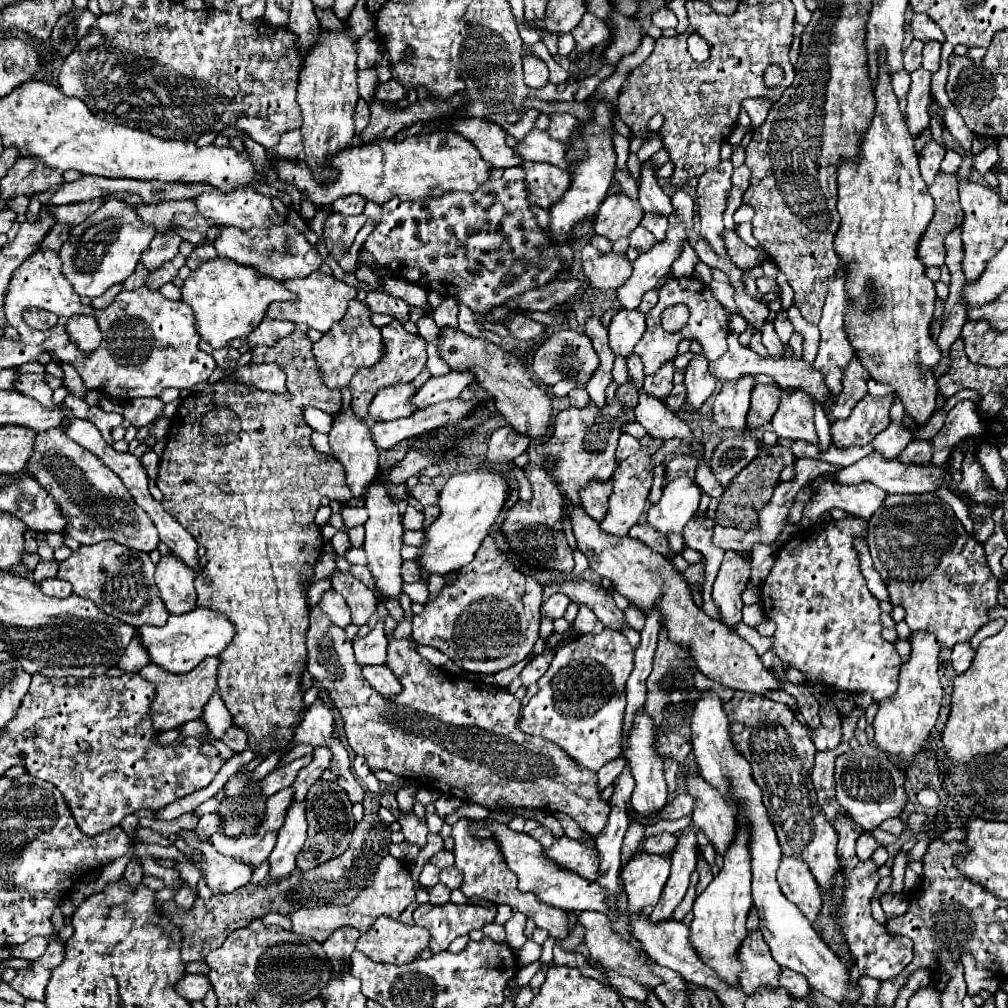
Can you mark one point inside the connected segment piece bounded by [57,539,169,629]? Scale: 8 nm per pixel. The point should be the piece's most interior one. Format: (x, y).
(113, 576)

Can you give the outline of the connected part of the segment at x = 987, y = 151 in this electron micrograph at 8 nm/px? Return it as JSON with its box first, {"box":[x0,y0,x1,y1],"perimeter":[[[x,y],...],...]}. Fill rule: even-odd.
{"box":[975,145,997,173],"perimeter":[[[991,145],[991,147],[985,147],[979,155],[975,155],[975,169],[979,173],[987,173],[991,171],[995,165],[997,165],[997,145]]]}

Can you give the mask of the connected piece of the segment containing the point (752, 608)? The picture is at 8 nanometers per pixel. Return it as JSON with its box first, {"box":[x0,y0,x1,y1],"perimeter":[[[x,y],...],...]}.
{"box":[742,604,765,627],"perimeter":[[[760,604],[745,605],[742,609],[742,621],[749,627],[757,627],[765,619],[763,609]]]}

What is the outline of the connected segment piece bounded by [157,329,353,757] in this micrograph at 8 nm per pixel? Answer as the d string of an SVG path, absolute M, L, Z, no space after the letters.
M299 329L273 347L255 345L251 349L251 363L277 363L286 374L289 393L277 395L251 389L253 385L223 381L213 385L219 389L211 393L197 393L197 397L185 399L171 419L169 439L159 461L157 487L163 493L163 509L207 549L205 567L207 577L211 577L213 583L207 585L207 581L197 577L199 607L209 607L227 615L237 629L235 641L231 641L219 657L223 663L219 665L217 689L233 717L233 725L247 733L247 743L257 757L277 751L285 755L295 737L293 725L299 723L299 715L305 709L301 673L307 667L307 591L313 579L313 567L323 549L321 531L313 523L315 513L321 507L323 497L339 499L341 505L347 505L353 499L343 465L339 465L335 457L325 457L313 449L313 429L303 419L305 407L331 413L341 409L341 391L327 389L319 377L319 367L311 349L313 343L307 333Z

